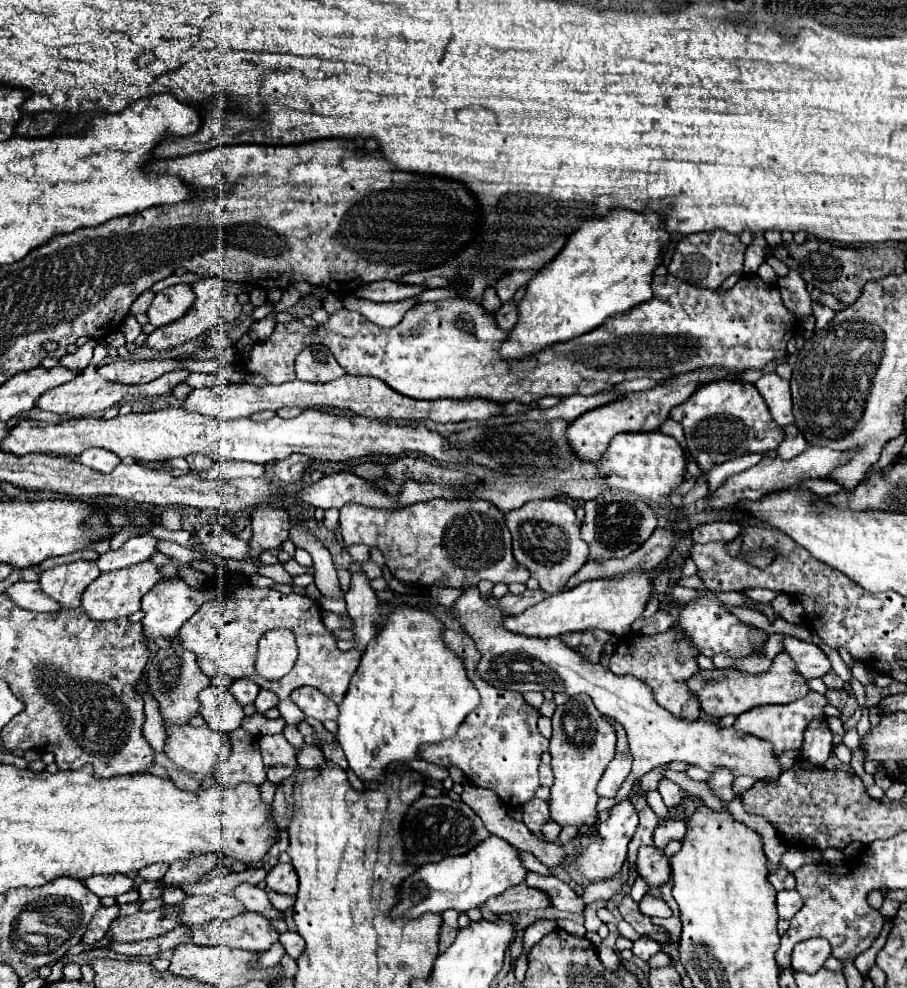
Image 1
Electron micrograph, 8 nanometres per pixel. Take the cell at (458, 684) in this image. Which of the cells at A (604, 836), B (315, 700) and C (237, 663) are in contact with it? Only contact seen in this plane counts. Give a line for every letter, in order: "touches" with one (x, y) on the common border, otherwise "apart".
A: apart
B: touches (338, 711)
C: touches (351, 679)

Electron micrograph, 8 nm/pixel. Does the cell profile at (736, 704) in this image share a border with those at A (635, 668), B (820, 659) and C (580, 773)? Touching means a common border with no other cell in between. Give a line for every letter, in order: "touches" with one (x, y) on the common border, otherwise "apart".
A: touches (691, 691)
B: touches (793, 666)
C: apart

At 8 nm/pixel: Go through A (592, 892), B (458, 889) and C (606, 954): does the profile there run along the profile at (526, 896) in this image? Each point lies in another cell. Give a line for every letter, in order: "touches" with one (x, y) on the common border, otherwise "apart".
A: apart
B: touches (502, 892)
C: apart

